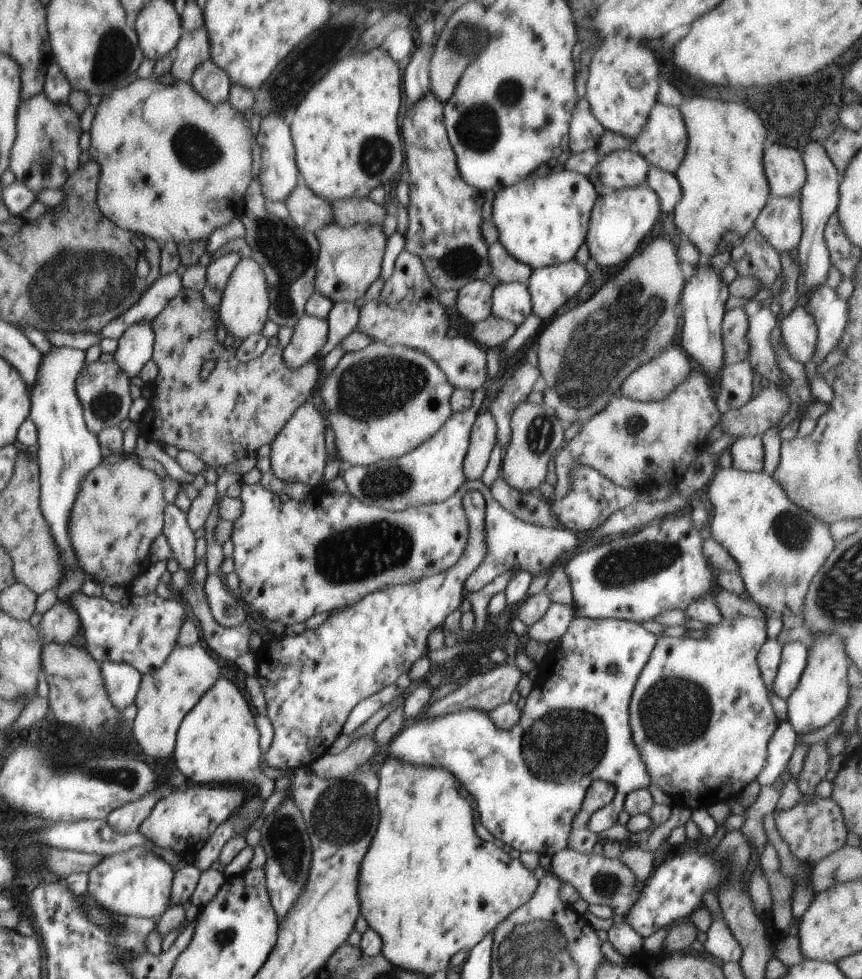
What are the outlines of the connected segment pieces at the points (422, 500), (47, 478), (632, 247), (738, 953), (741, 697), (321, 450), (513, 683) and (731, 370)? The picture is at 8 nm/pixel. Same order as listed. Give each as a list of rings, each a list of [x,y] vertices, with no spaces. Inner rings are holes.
[[[484,389],[475,390],[471,405],[450,418],[421,445],[400,458],[374,463],[369,467],[352,466],[344,471],[347,489],[365,505],[376,505],[387,511],[403,511],[411,506],[439,503],[450,498],[466,480],[463,462],[469,449],[471,428],[484,400]]]
[[[52,346],[42,355],[30,395],[32,404],[29,417],[37,426],[39,438],[40,508],[59,546],[60,554],[63,556],[61,561],[65,566],[65,574],[61,577],[56,593],[58,600],[68,603],[71,607],[73,605],[69,602],[69,598],[74,593],[81,592],[81,586],[86,580],[86,572],[77,562],[68,534],[71,508],[81,482],[102,462],[98,439],[86,426],[83,406],[75,387],[76,377],[85,365],[85,350]]]
[[[646,183],[629,188],[610,191],[610,194],[600,196],[591,212],[591,223],[586,244],[590,256],[596,259],[600,266],[618,266],[624,264],[636,254],[640,242],[652,230],[662,210],[656,192]]]
[[[724,919],[713,920],[707,931],[704,950],[722,962],[739,962],[743,955],[740,943]]]
[[[741,616],[736,619],[714,622],[714,624],[709,625],[709,629],[706,632],[708,636],[700,639],[691,638],[686,635],[681,637],[665,635],[657,637],[654,650],[646,666],[638,675],[629,704],[629,723],[633,741],[636,748],[640,751],[640,756],[649,772],[651,783],[661,788],[662,792],[673,798],[677,804],[683,804],[685,808],[689,808],[692,811],[702,807],[706,808],[716,802],[726,802],[729,798],[737,797],[748,784],[757,780],[765,767],[768,743],[780,724],[770,703],[770,698],[768,698],[769,690],[763,681],[757,663],[759,650],[768,639],[766,620],[760,617]]]
[[[311,400],[301,404],[271,444],[271,470],[278,480],[310,484],[312,487],[323,484],[323,472],[329,456],[324,432],[323,418]]]
[[[504,662],[496,666],[496,668],[482,672],[482,674],[474,674],[463,686],[448,689],[444,694],[444,698],[430,705],[428,710],[420,716],[420,720],[424,718],[431,721],[444,715],[454,714],[465,708],[478,709],[486,712],[494,710],[497,706],[510,701],[512,692],[517,689],[522,675],[522,671],[520,671],[520,668],[515,662]]]
[[[748,360],[724,365],[721,370],[720,392],[715,399],[721,416],[744,406],[754,394],[753,368]]]

